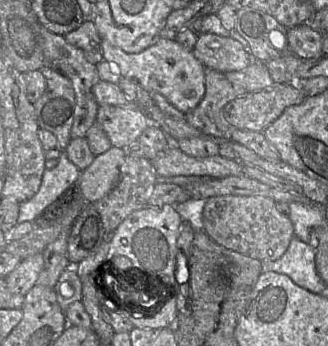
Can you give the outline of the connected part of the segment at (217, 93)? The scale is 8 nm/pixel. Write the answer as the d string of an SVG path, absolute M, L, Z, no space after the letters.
M205 69L205 95L201 102L191 111L184 114L184 119L193 127L199 129L204 135L214 137L221 140L228 140L236 142L251 149L260 157L270 160L281 160L278 153L267 142L264 134L258 131L242 130L229 124L222 116L223 107L230 101L237 97L244 95L247 91L239 86L231 83L225 73L216 71L214 69Z

